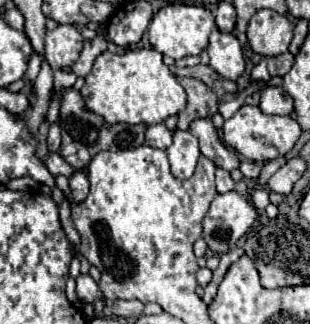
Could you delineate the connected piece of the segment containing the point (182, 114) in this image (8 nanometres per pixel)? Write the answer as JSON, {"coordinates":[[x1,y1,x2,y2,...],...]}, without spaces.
{"coordinates":[[183,77,181,85,185,87,189,99,187,99,187,107,177,113,177,117,179,117,177,129,189,129,191,119,217,113,217,107,219,107,217,95,213,93,213,89,209,85,205,85,199,79,193,79,193,77]]}

